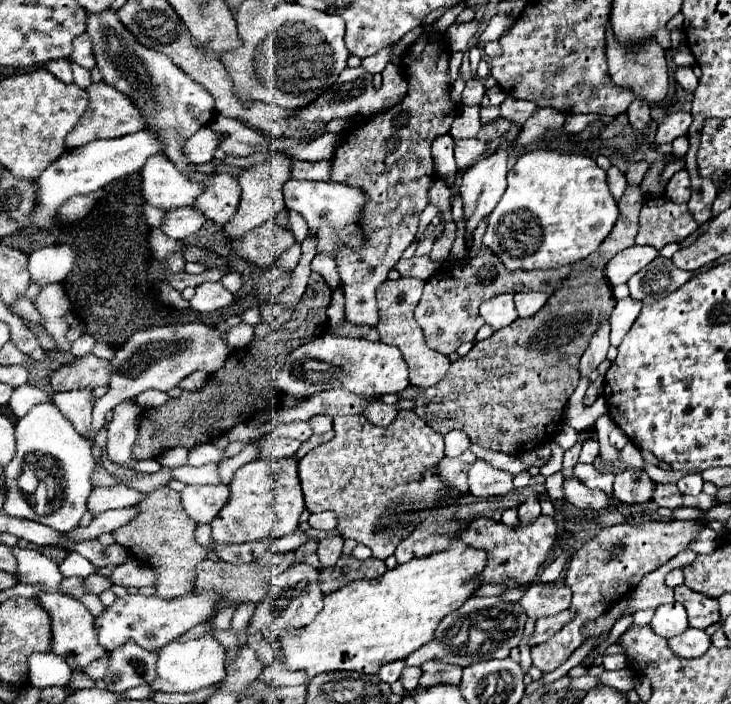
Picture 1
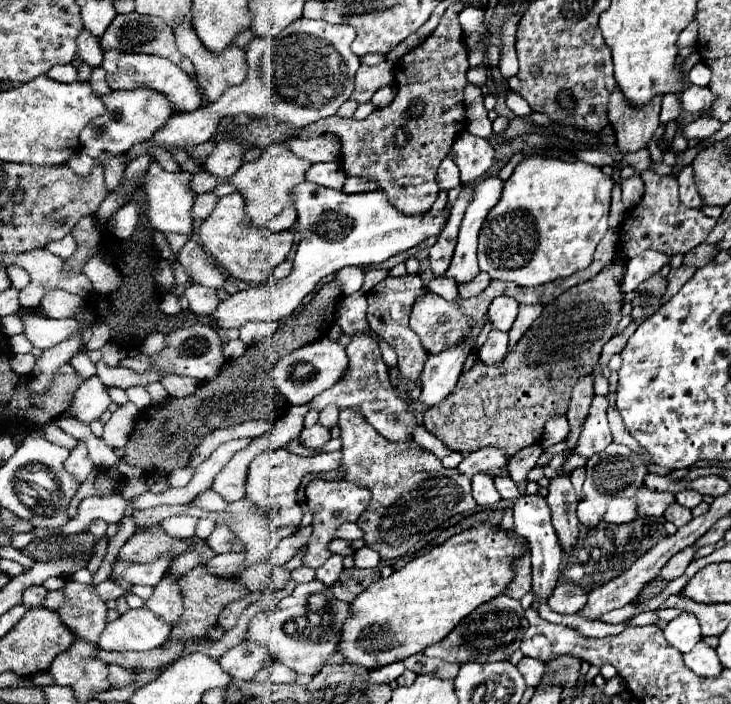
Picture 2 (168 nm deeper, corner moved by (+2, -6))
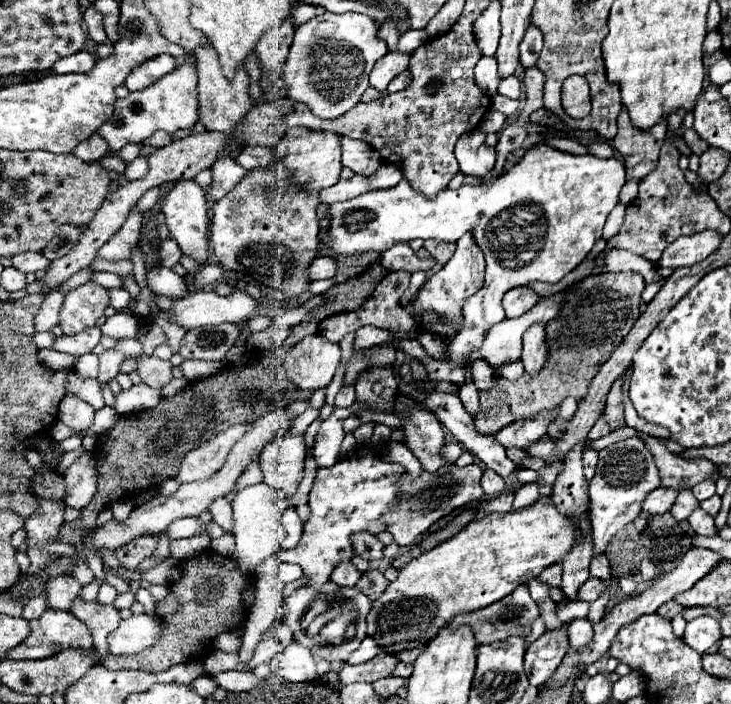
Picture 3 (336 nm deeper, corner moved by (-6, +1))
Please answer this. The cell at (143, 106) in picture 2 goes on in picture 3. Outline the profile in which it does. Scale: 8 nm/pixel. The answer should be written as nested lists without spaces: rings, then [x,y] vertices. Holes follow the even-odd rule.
[[[185,63],[147,89],[129,93],[125,99],[117,99],[111,119],[97,133],[101,133],[101,137],[109,143],[111,151],[119,151],[127,143],[141,143],[159,129],[175,133],[177,129],[193,127],[199,119],[197,109],[197,65]]]

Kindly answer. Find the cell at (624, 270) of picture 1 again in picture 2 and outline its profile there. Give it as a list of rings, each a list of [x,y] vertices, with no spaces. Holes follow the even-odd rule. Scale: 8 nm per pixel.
[[[645,250],[641,256],[629,258],[625,264],[625,274],[621,278],[621,292],[633,292],[647,276],[659,272],[661,266],[669,260],[671,256],[657,250]]]

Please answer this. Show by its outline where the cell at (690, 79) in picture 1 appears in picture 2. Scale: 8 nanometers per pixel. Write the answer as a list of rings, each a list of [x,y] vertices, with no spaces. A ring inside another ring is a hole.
[[[691,84],[681,92],[681,108],[687,112],[693,112],[693,114],[711,108],[713,100],[715,100],[715,94],[705,86]]]

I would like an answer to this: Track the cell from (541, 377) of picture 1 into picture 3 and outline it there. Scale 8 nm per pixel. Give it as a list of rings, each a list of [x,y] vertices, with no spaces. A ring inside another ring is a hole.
[[[631,271],[589,275],[579,281],[579,285],[573,285],[573,289],[567,291],[567,305],[561,315],[547,325],[547,343],[551,347],[547,365],[535,377],[523,375],[517,381],[497,377],[493,389],[481,393],[481,407],[487,409],[475,417],[477,431],[483,435],[495,435],[505,425],[533,417],[551,405],[559,405],[569,395],[581,399],[601,363],[611,357],[613,349],[617,349],[625,333],[633,327],[633,321],[637,321],[643,289],[645,279]]]

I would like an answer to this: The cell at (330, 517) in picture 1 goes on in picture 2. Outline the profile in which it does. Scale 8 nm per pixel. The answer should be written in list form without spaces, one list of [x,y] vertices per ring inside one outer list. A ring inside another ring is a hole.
[[[345,522],[345,524],[341,524],[341,528],[337,528],[337,538],[357,540],[357,538],[361,538],[361,528],[357,528],[357,524],[353,524],[353,522]]]

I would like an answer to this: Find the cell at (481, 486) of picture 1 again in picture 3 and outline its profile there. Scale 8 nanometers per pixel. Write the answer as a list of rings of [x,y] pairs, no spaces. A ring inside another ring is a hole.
[[[487,469],[487,471],[483,473],[483,479],[481,479],[481,487],[483,487],[483,491],[485,491],[489,497],[495,497],[495,495],[503,493],[507,485],[505,485],[503,477],[499,477],[497,473],[493,473],[491,469]]]

